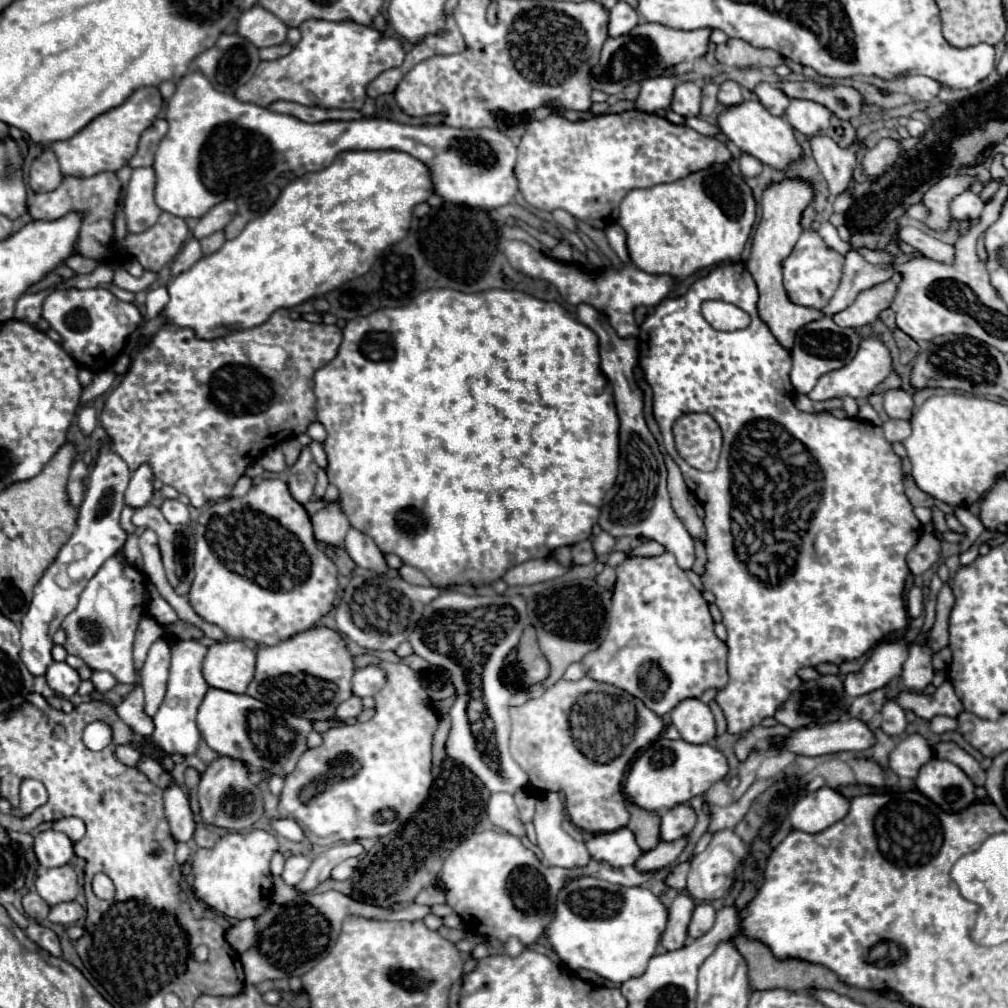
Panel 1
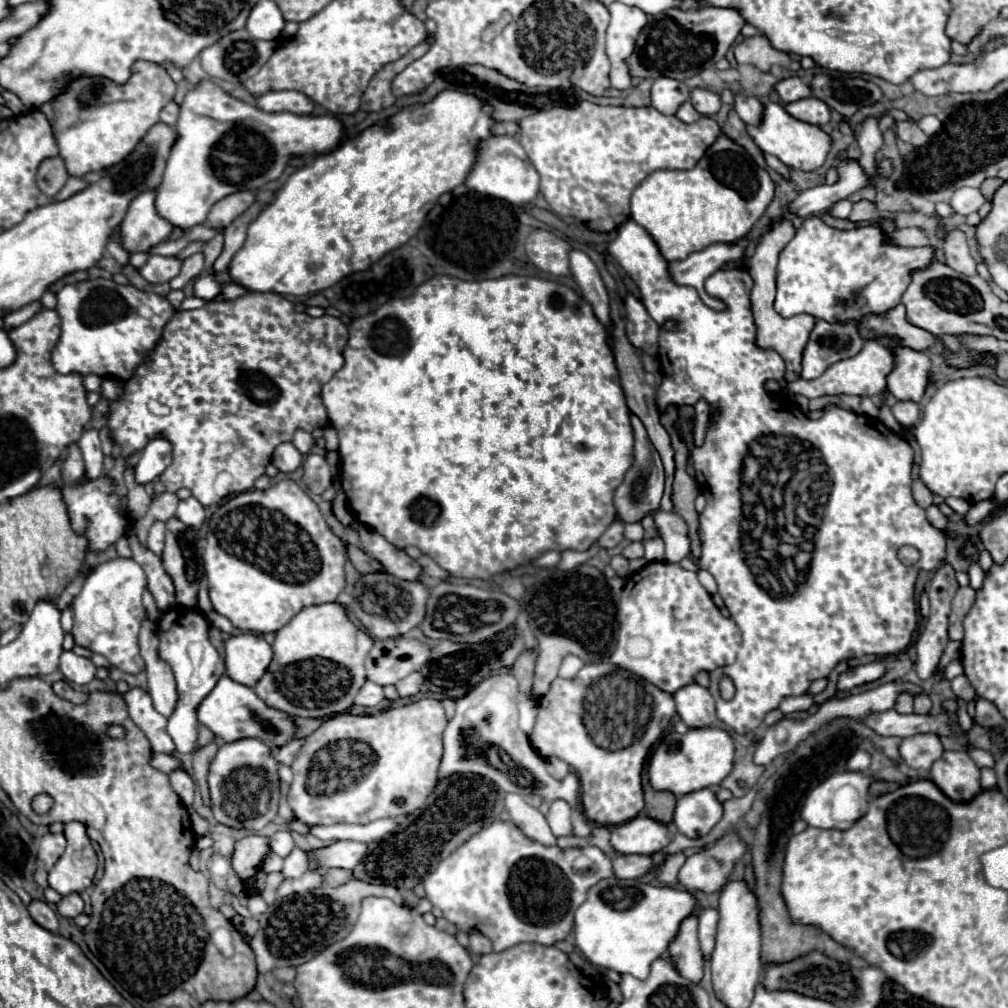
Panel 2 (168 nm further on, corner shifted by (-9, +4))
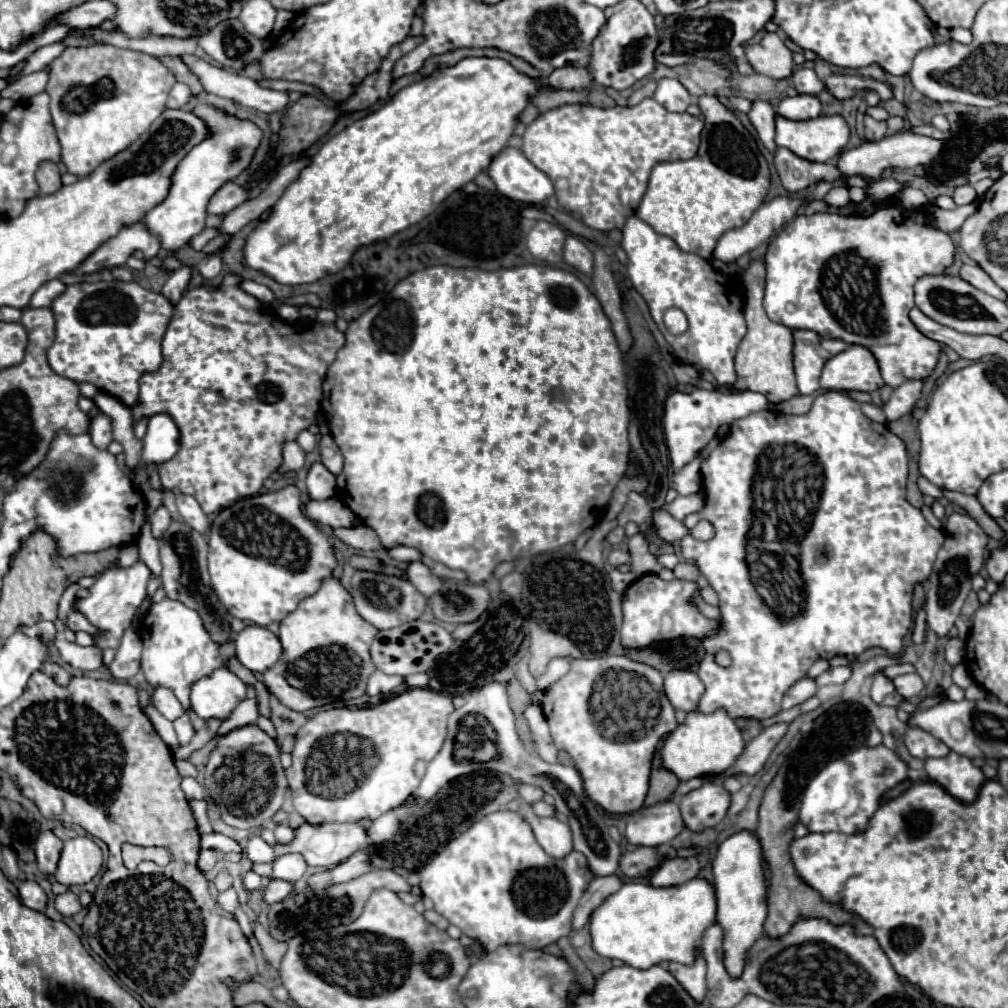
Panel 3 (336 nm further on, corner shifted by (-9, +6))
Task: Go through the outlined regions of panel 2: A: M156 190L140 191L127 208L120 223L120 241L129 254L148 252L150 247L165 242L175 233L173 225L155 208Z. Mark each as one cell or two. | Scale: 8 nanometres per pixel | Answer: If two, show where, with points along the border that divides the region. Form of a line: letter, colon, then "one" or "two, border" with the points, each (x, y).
A: one

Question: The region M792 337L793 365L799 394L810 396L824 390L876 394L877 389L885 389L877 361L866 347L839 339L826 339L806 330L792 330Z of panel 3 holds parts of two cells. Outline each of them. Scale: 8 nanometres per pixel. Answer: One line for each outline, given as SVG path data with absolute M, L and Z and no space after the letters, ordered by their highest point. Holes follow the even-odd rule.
M792 330L792 337L793 365L799 394L815 395L821 391L820 375L826 361L845 351L849 344L806 330Z
M849 344L845 351L826 361L820 375L821 391L876 394L881 387L885 389L885 384L875 357L869 349L857 344Z

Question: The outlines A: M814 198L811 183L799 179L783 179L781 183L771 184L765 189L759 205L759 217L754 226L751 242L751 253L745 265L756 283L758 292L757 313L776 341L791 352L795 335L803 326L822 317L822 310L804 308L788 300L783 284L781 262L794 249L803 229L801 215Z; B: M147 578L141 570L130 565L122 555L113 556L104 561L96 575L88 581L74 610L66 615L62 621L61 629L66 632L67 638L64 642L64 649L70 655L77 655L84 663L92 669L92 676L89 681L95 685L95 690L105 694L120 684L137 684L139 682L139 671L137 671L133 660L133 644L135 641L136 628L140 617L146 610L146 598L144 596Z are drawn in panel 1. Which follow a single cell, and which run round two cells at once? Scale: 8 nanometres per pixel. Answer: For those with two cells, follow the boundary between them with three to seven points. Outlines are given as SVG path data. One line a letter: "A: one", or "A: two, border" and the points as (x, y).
A: one
B: two, border (92, 670), (107, 670), (117, 682)

